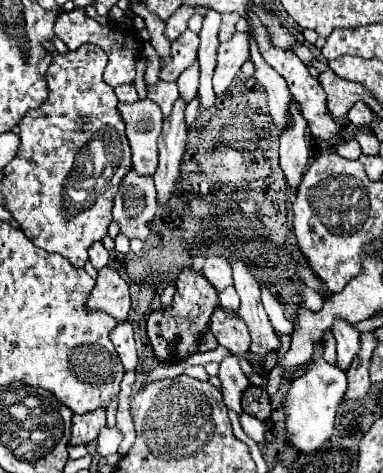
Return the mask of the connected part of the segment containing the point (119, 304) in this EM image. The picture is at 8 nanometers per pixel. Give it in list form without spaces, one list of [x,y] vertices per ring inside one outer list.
[[[110,266],[98,272],[96,286],[88,298],[90,310],[104,310],[116,320],[126,320],[130,310],[130,294],[126,280]]]

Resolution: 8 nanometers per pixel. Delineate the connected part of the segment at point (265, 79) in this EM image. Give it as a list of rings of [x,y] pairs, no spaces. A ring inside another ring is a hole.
[[[252,38],[250,54],[252,54],[252,62],[256,66],[254,78],[264,86],[264,90],[268,94],[268,114],[272,118],[272,124],[282,132],[292,124],[292,116],[290,116],[292,96],[288,92],[288,86],[284,84],[284,78],[272,66],[268,66],[264,62],[254,38]]]

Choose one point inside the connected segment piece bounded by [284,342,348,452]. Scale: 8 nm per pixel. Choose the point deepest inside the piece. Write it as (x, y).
(311, 404)

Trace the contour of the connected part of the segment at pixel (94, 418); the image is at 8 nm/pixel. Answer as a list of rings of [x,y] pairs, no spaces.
[[[88,412],[88,414],[74,414],[72,418],[72,438],[70,444],[90,444],[98,438],[98,432],[106,426],[106,412]]]

